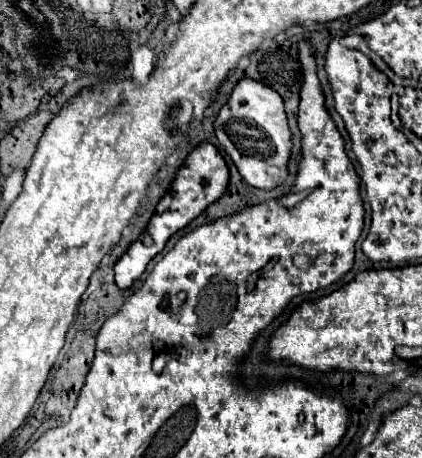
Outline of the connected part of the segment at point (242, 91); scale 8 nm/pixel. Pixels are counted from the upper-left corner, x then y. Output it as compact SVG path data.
M242 77L232 89L226 105L218 111L214 133L246 183L258 189L274 189L286 179L290 129L282 97L268 85Z

